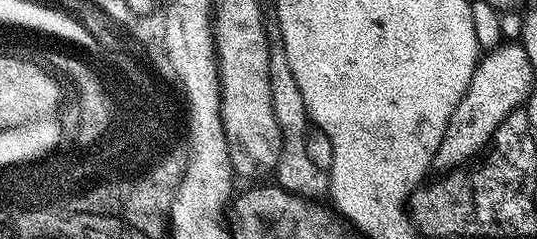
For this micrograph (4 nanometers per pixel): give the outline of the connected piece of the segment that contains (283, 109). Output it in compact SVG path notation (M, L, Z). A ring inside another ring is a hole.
M271 16L265 22L269 48L269 92L273 100L273 112L277 116L277 124L281 128L281 156L275 165L273 174L278 185L293 194L300 194L308 200L318 199L326 195L331 188L331 161L333 152L325 132L321 132L312 122L305 108L305 99L301 97L301 88L297 88L297 80L293 80L293 68L289 68L289 56L285 56L283 37L278 18Z

